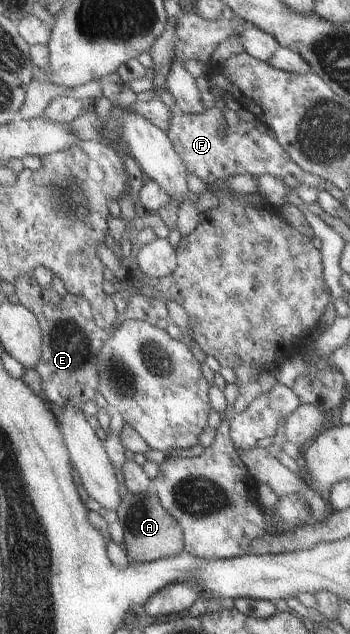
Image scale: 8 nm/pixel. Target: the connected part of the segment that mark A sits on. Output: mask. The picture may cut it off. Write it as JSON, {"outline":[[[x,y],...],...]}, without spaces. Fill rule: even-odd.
{"outline":[[[151,489],[143,495],[126,493],[116,509],[116,522],[123,531],[122,547],[129,562],[150,562],[159,558],[173,557],[183,551],[182,531],[179,524],[159,505],[157,495]]]}

